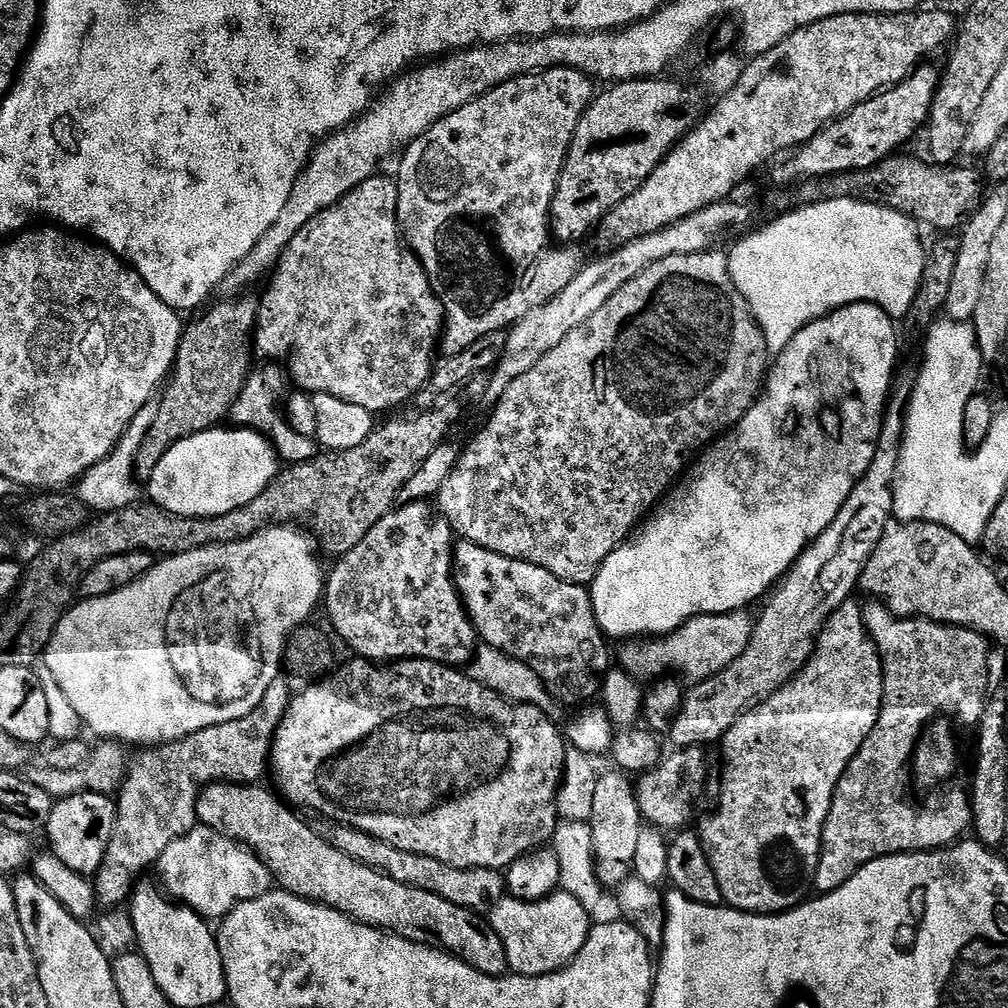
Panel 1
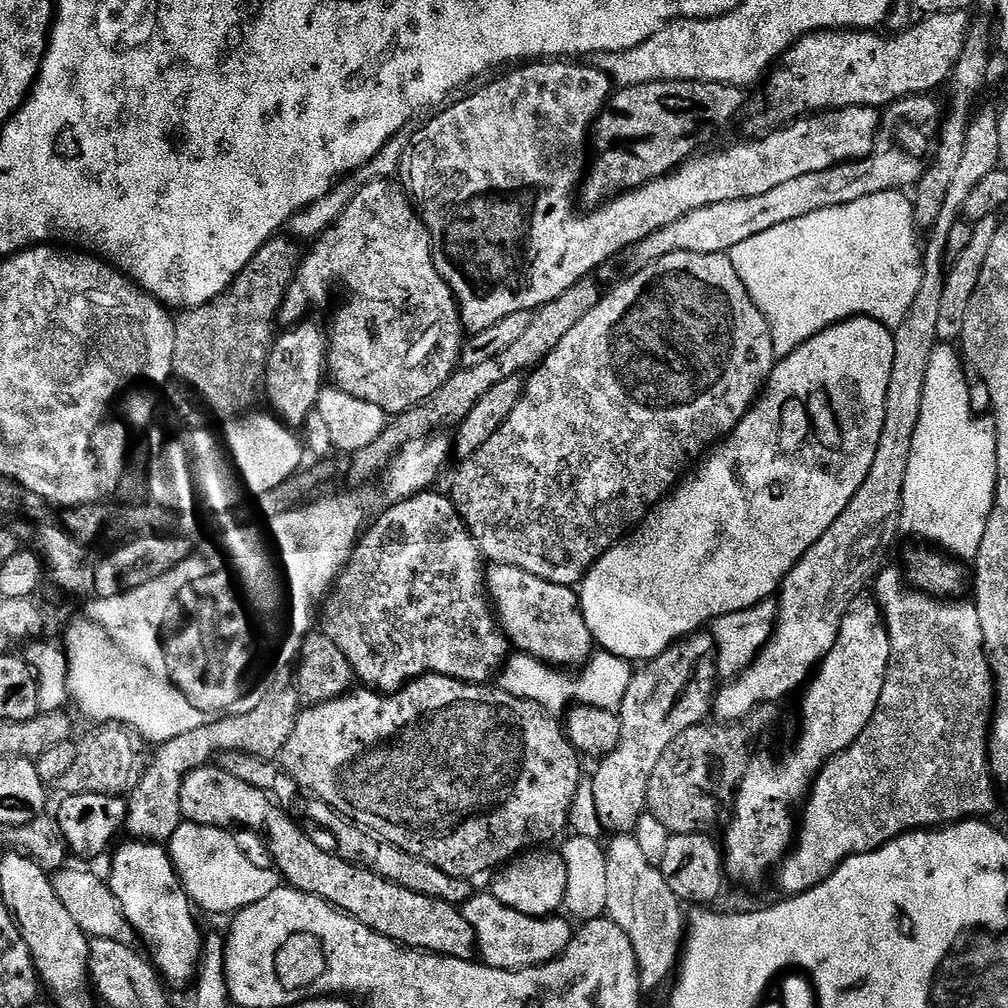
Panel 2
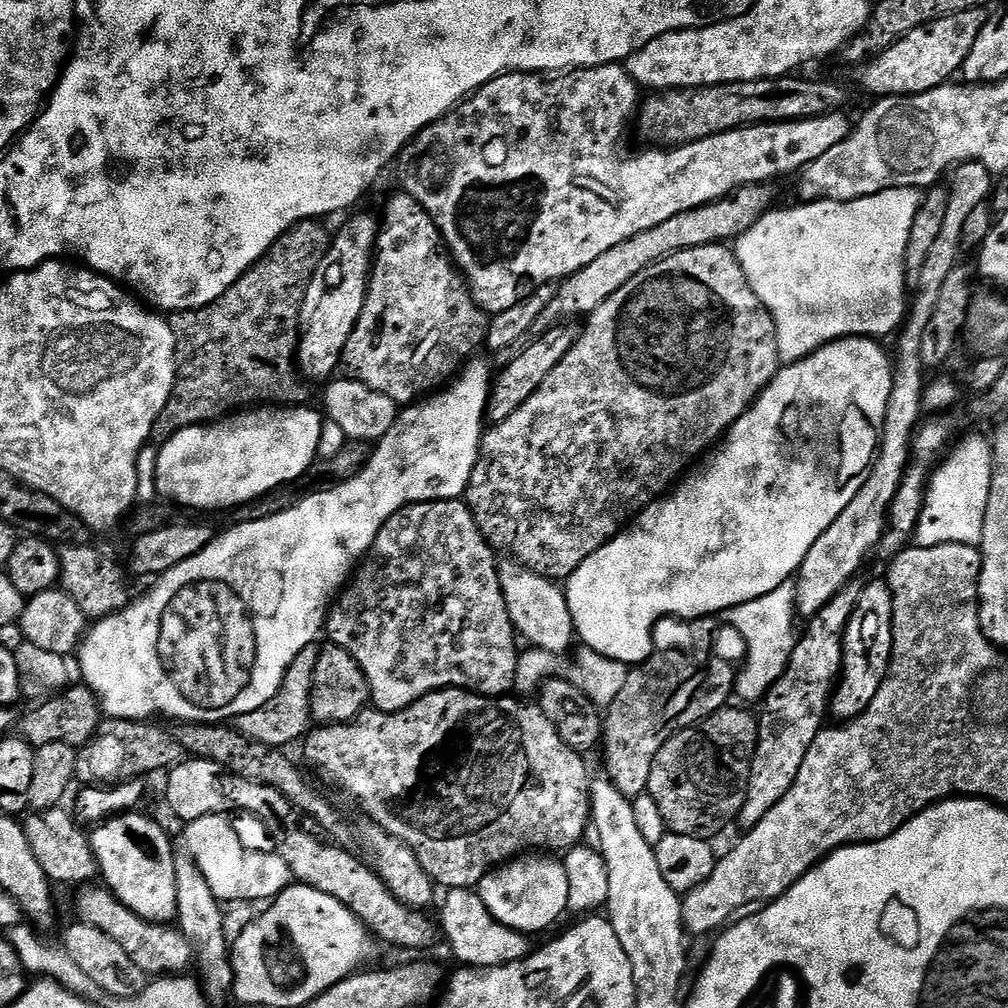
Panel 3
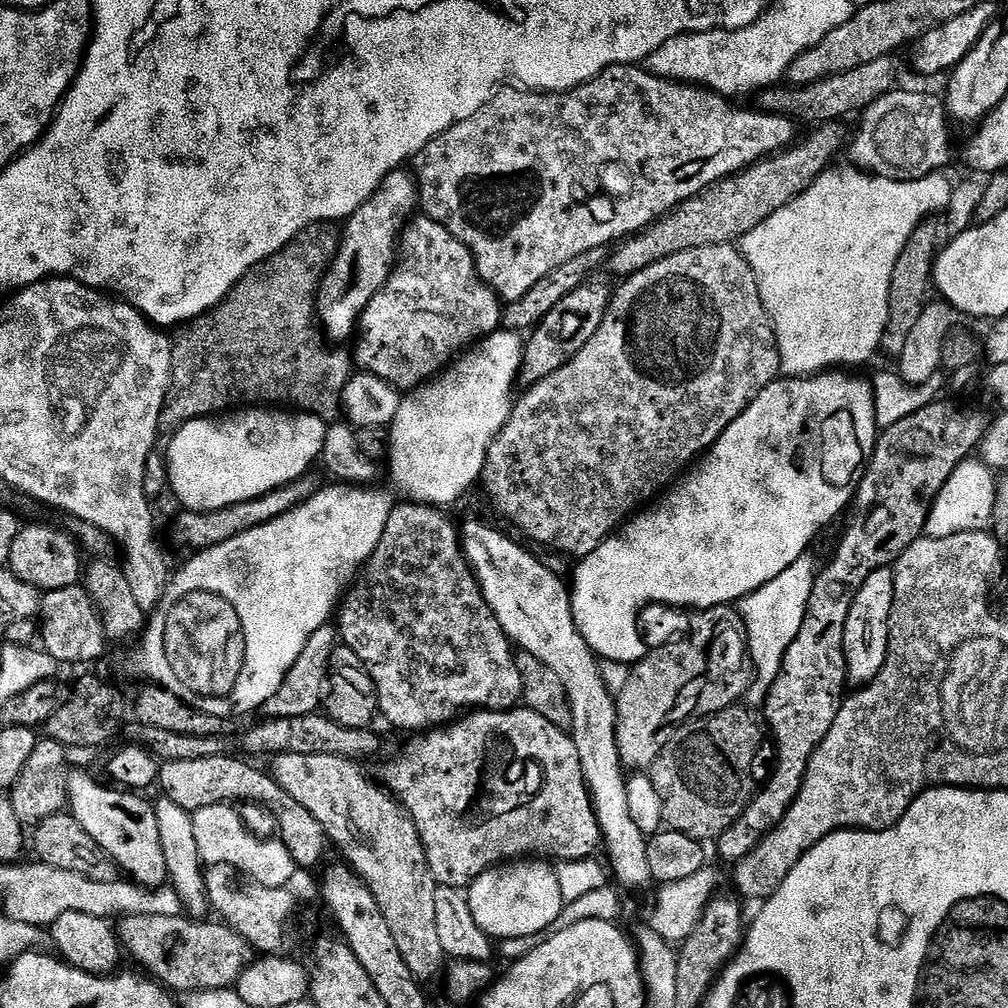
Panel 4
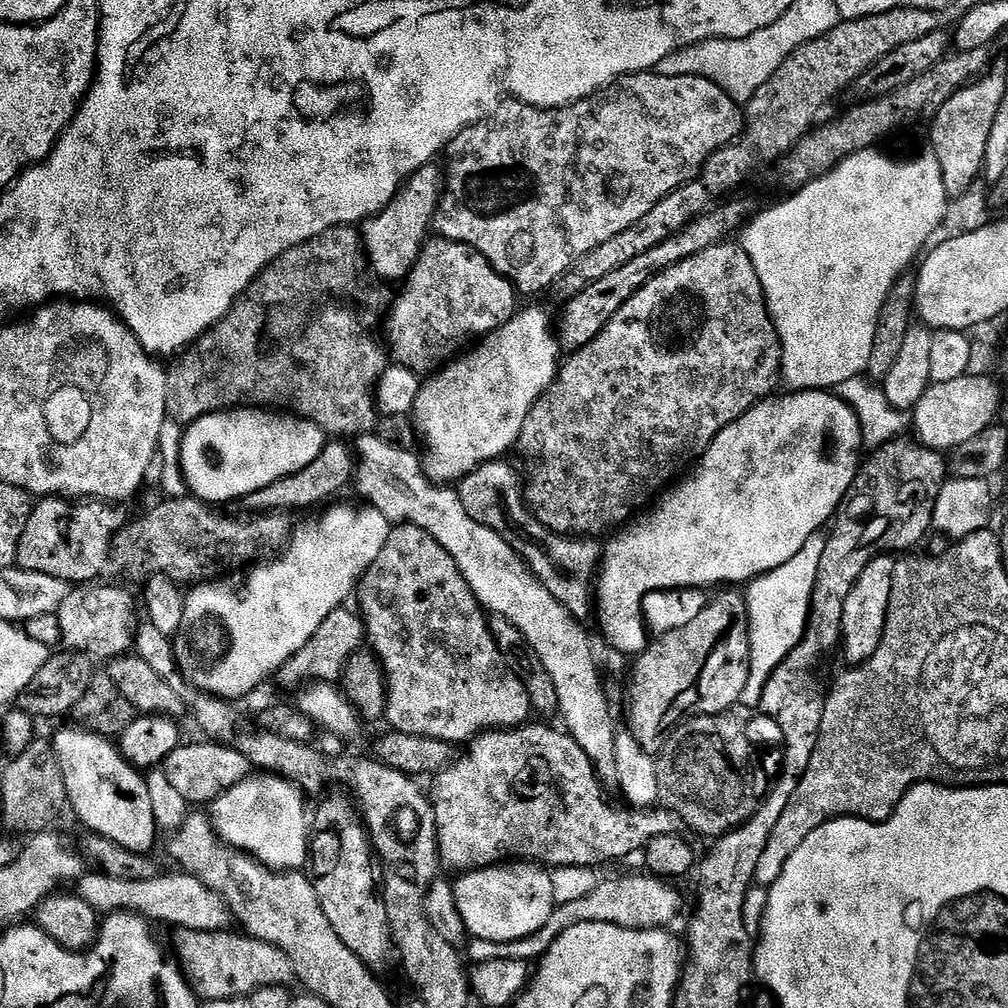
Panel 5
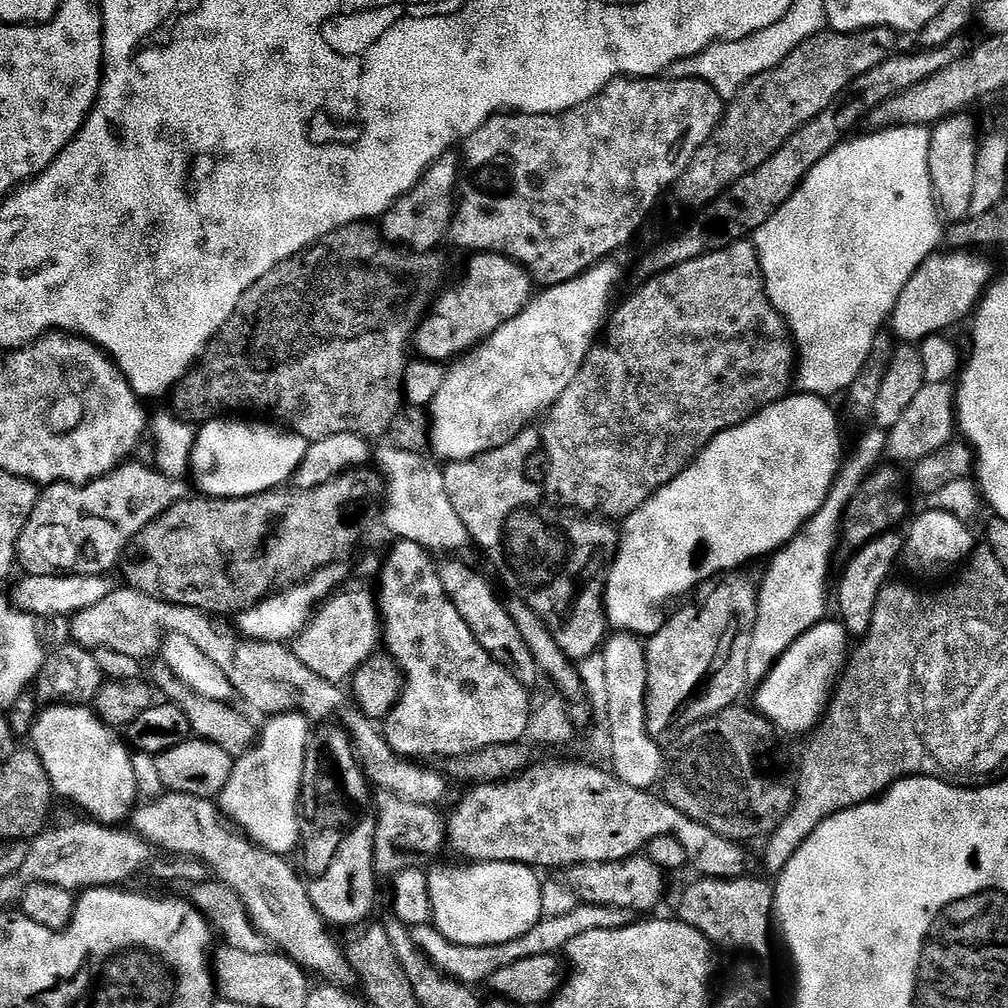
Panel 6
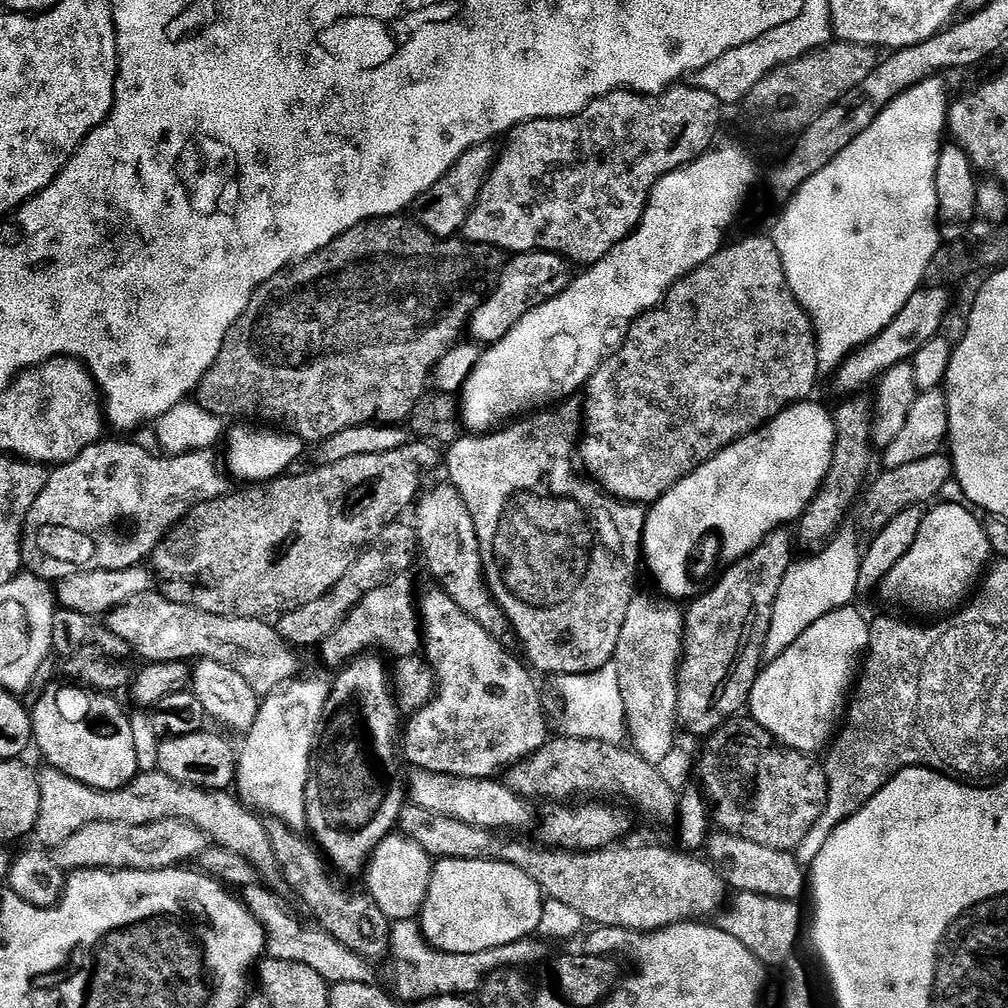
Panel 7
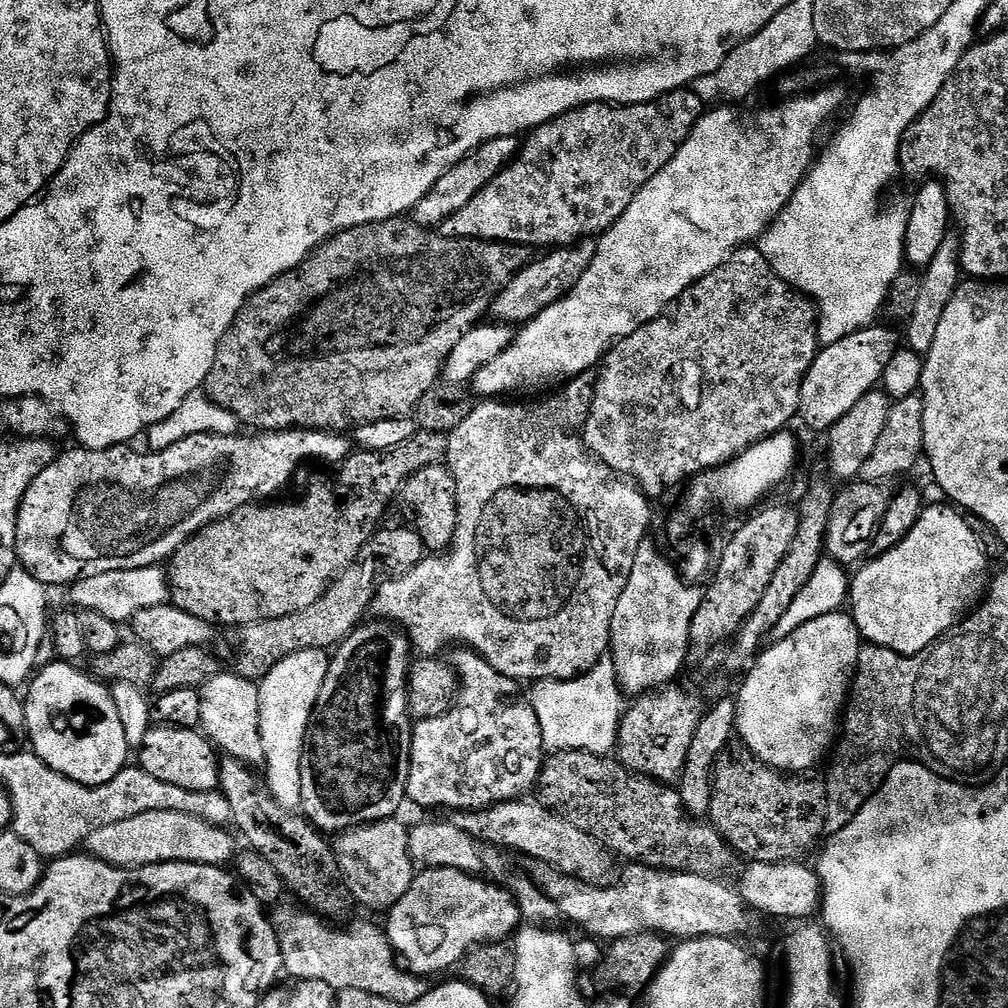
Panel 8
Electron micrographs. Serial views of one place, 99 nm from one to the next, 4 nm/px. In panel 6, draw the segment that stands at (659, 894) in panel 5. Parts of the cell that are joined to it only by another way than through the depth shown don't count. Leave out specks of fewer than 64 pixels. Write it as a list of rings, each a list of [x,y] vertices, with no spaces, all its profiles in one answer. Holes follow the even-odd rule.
[[[577,903],[570,914],[561,916],[544,916],[526,934],[514,938],[510,942],[498,942],[490,946],[462,946],[448,940],[439,929],[432,932],[432,952],[430,959],[436,967],[442,969],[453,980],[469,986],[489,981],[494,970],[502,970],[504,966],[514,966],[514,962],[522,962],[522,958],[535,958],[538,954],[560,954],[568,947],[568,943],[578,934],[587,934],[590,930],[610,930],[611,928],[625,928],[633,923],[633,913],[627,908],[611,908],[597,904]]]

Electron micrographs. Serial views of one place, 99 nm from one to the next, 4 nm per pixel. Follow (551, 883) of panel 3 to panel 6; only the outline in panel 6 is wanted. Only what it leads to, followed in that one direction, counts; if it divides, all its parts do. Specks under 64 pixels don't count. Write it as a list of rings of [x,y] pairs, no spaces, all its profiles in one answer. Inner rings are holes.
[[[461,863],[461,868],[436,868],[428,872],[428,889],[432,895],[434,924],[448,940],[462,946],[490,946],[510,942],[533,928],[544,916],[542,910],[542,880],[537,869],[526,864]]]

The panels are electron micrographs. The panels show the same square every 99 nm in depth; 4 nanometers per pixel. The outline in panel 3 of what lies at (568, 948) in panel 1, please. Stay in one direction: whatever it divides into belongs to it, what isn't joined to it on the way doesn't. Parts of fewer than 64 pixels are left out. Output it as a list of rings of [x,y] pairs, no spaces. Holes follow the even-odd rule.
[[[453,888],[447,893],[444,909],[438,915],[442,925],[442,936],[448,939],[454,955],[460,959],[459,963],[473,968],[493,968],[520,960],[528,955],[529,937],[523,932],[515,932],[502,922],[493,918],[482,902],[479,891],[470,888]]]

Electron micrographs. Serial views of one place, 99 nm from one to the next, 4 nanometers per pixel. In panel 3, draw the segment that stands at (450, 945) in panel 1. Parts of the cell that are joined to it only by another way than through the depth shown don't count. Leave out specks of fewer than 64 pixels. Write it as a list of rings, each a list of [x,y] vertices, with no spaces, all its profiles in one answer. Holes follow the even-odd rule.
[[[185,758],[167,776],[168,785],[164,788],[164,796],[168,799],[169,810],[181,822],[208,815],[227,817],[235,808],[241,808],[242,811],[257,816],[262,823],[284,832],[280,836],[278,853],[292,871],[293,877],[314,890],[322,890],[322,894],[330,894],[330,898],[338,898],[338,902],[352,911],[377,941],[385,940],[396,948],[428,948],[435,942],[436,936],[438,940],[437,921],[433,917],[432,921],[430,917],[424,916],[428,914],[408,908],[402,901],[394,898],[379,875],[369,865],[368,869],[358,857],[351,856],[351,851],[333,846],[323,839],[315,840],[298,825],[288,824],[284,816],[293,815],[294,809],[282,794],[278,794],[278,790],[236,776],[209,760],[195,758]]]

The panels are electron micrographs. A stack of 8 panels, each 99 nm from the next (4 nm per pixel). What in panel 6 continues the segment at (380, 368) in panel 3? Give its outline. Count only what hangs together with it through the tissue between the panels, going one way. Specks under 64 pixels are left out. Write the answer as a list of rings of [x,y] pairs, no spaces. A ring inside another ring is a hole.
[[[482,252],[471,259],[460,285],[449,292],[441,291],[434,310],[421,319],[416,329],[414,348],[420,351],[417,353],[425,360],[448,362],[463,357],[476,345],[483,344],[506,322],[510,322],[510,318],[522,314],[522,310],[532,301],[532,273],[518,261],[511,260],[509,256],[499,256],[497,252]]]

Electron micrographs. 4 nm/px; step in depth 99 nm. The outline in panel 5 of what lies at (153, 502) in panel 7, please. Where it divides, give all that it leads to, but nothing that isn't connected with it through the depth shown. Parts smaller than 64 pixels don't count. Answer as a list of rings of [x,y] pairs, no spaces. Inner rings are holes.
[[[44,498],[33,507],[30,522],[26,522],[26,530],[22,530],[22,538],[18,542],[16,564],[24,572],[37,572],[49,575],[50,578],[64,580],[69,586],[84,586],[95,581],[96,575],[110,564],[112,540],[116,532],[124,527],[126,517],[119,507],[107,502],[72,503],[64,498]]]

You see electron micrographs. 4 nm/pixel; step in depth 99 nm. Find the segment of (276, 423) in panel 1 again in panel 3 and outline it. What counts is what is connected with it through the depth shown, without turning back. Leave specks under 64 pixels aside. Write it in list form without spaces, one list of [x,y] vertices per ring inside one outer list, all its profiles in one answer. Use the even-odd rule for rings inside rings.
[[[370,213],[349,215],[344,225],[332,236],[332,247],[322,258],[318,270],[310,278],[300,304],[300,342],[296,345],[296,363],[305,381],[328,382],[337,375],[344,347],[364,309],[368,280],[378,235],[378,220]]]

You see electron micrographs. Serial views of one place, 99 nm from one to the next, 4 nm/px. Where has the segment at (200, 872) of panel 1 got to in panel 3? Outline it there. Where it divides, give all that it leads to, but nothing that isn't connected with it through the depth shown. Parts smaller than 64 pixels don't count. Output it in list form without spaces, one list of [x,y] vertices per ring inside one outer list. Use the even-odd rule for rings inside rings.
[[[208,815],[185,825],[187,855],[200,868],[210,890],[220,902],[226,900],[271,901],[293,883],[292,871],[279,853],[256,852],[244,848],[235,828],[225,816]]]

